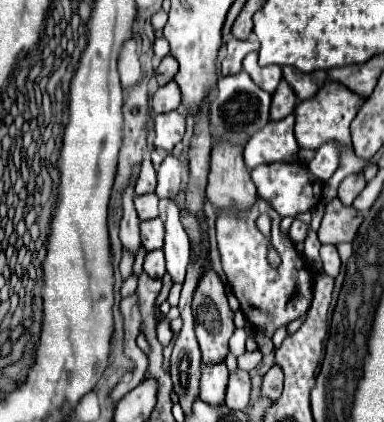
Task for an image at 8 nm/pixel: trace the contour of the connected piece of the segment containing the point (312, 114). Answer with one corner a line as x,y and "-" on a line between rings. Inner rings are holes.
329,79
315,97
307,101
299,101
295,107
295,137
301,149
317,149
321,143
327,143
327,139
333,139
345,147
351,147
349,137
349,123
357,115
361,103
365,97
349,91
347,87
341,87
341,83

